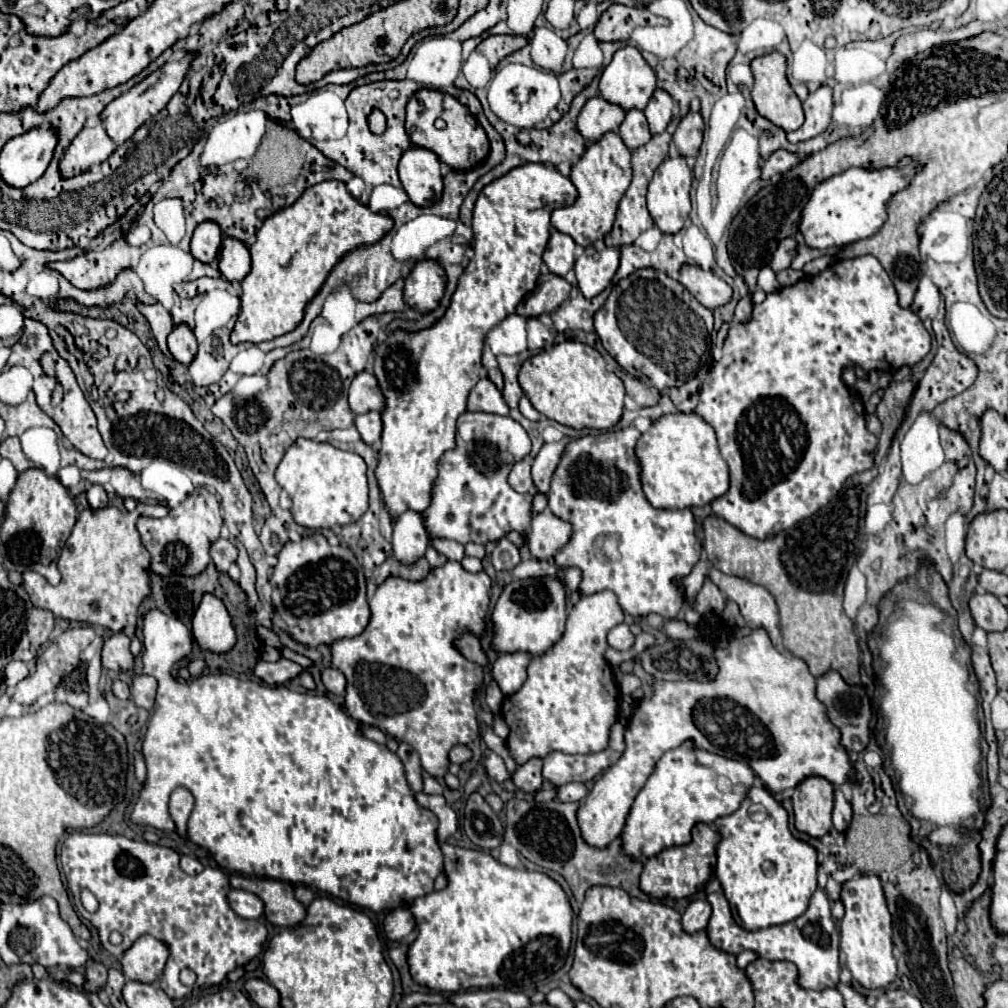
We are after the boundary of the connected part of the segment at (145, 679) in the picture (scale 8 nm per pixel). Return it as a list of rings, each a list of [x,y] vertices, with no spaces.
[[[135,674],[131,684],[131,698],[139,708],[151,710],[155,704],[155,692],[157,692],[157,680],[153,676]]]

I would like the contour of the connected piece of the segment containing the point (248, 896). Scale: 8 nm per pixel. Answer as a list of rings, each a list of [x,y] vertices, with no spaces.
[[[231,890],[227,894],[227,900],[229,900],[229,906],[235,910],[235,914],[241,918],[251,920],[251,918],[261,918],[263,914],[263,902],[251,892]]]

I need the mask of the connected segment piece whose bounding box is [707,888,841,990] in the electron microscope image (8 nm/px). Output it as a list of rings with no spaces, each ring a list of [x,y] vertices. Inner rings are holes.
[[[817,890],[811,896],[809,908],[803,916],[781,924],[781,926],[769,926],[765,930],[749,932],[741,926],[731,916],[731,908],[727,898],[721,892],[707,894],[707,902],[713,906],[711,922],[707,926],[709,938],[715,948],[725,950],[729,954],[741,954],[743,950],[755,950],[761,958],[767,960],[787,960],[797,964],[799,968],[799,984],[803,988],[813,988],[813,990],[823,990],[831,988],[839,982],[839,930],[835,928],[835,922],[831,918],[831,904],[825,894],[825,890]]]

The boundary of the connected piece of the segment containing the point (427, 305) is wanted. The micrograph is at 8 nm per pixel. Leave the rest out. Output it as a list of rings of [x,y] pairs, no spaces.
[[[419,260],[405,278],[405,302],[419,312],[431,312],[437,308],[445,284],[447,276],[437,260]]]

